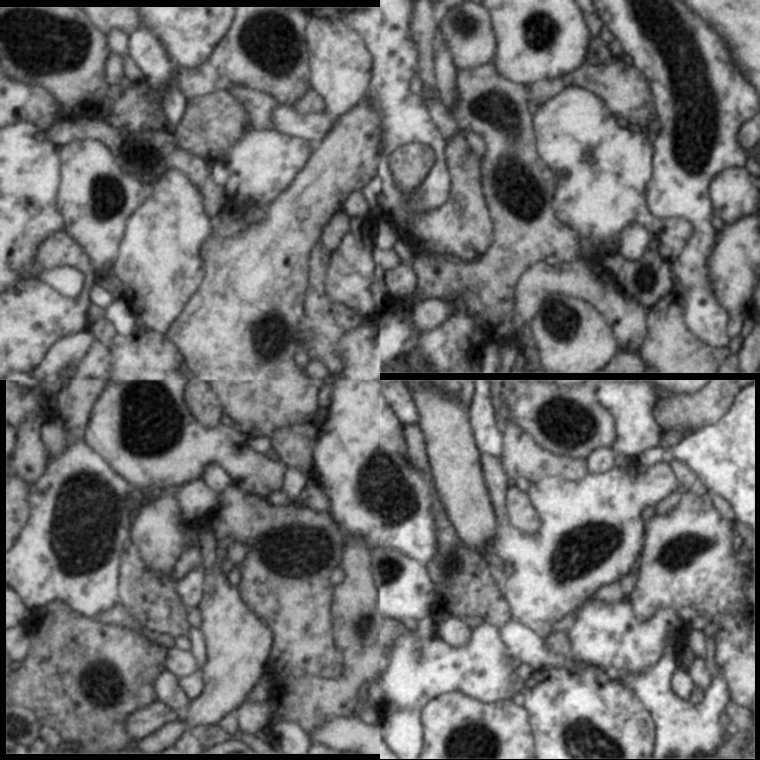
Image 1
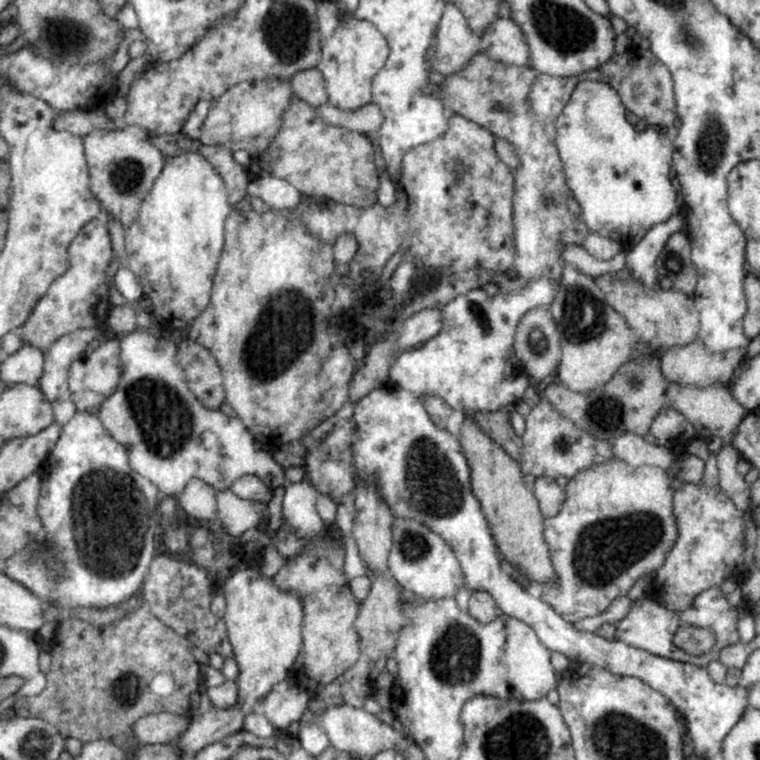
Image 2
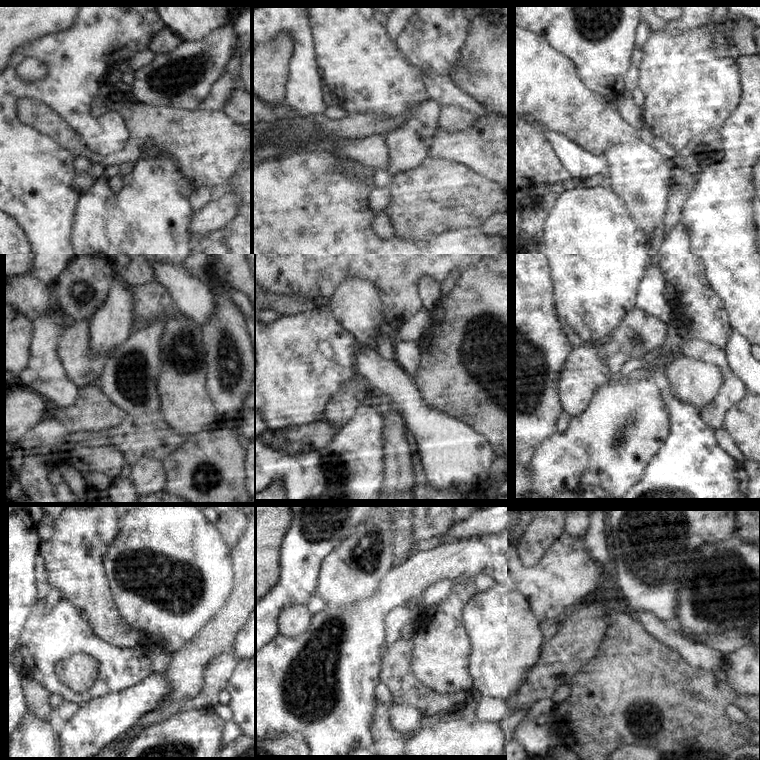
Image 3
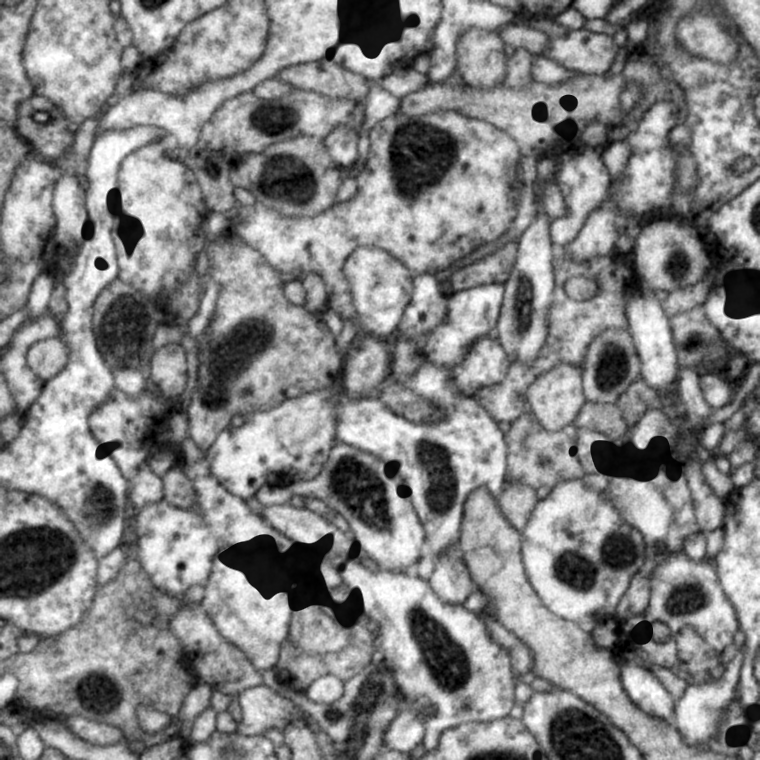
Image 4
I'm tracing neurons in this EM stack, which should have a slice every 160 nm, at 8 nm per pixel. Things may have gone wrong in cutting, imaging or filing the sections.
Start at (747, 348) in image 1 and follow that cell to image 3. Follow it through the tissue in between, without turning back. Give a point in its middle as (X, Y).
(20, 410)

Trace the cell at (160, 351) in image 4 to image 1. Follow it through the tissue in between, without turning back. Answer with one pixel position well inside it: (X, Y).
(202, 400)

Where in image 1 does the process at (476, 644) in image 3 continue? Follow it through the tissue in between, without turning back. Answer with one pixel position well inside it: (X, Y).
(237, 644)

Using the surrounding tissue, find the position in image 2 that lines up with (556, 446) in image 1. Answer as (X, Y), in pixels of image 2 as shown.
(586, 436)

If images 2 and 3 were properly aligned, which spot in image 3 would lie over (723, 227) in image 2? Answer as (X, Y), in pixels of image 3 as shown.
(44, 261)

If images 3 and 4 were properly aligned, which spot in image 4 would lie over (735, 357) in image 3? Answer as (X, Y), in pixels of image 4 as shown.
(17, 342)

